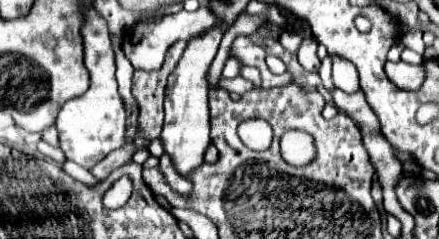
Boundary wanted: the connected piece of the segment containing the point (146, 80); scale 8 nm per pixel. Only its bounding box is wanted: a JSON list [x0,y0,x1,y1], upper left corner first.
[132,42,186,140]

